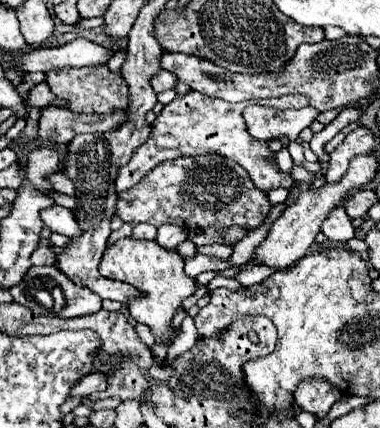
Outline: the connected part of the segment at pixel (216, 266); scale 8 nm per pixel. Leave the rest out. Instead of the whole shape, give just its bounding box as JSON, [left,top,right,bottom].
[186,254,232,278]

